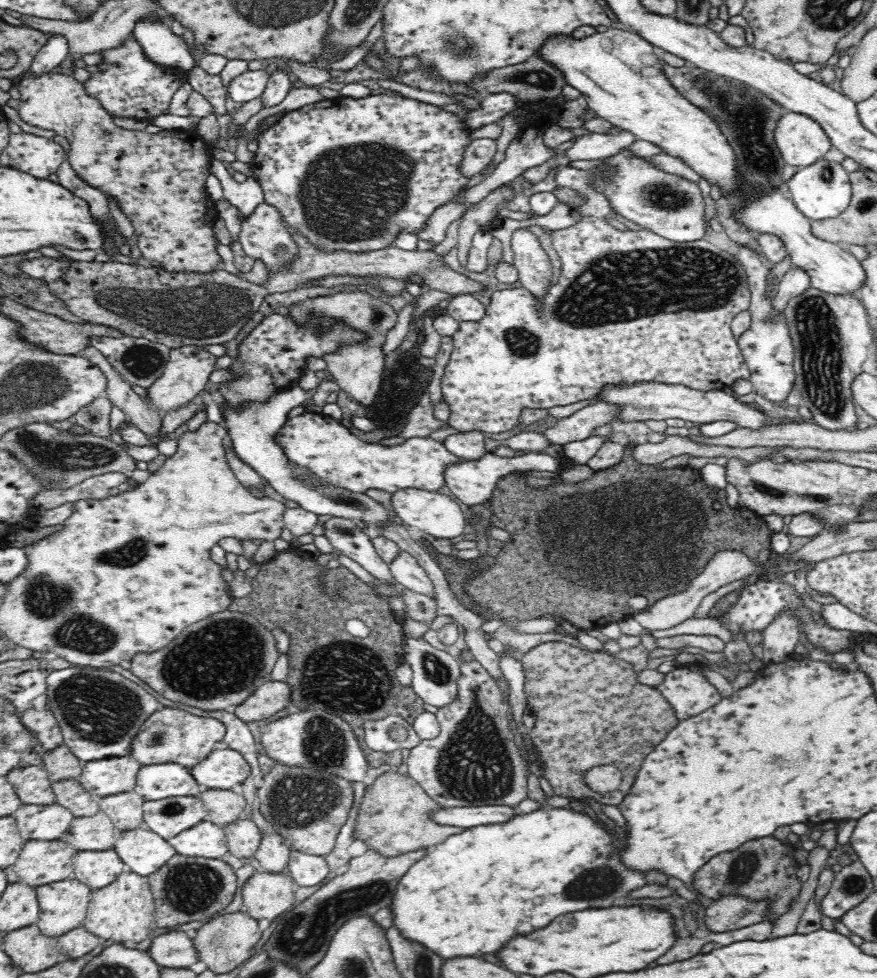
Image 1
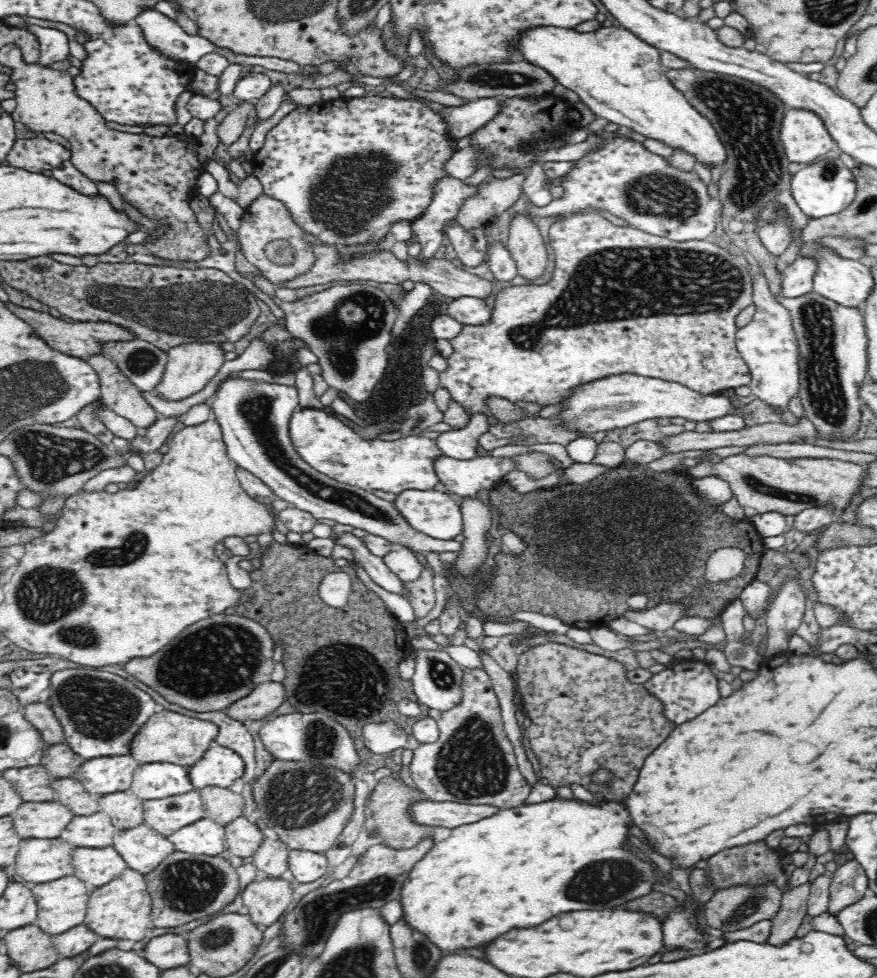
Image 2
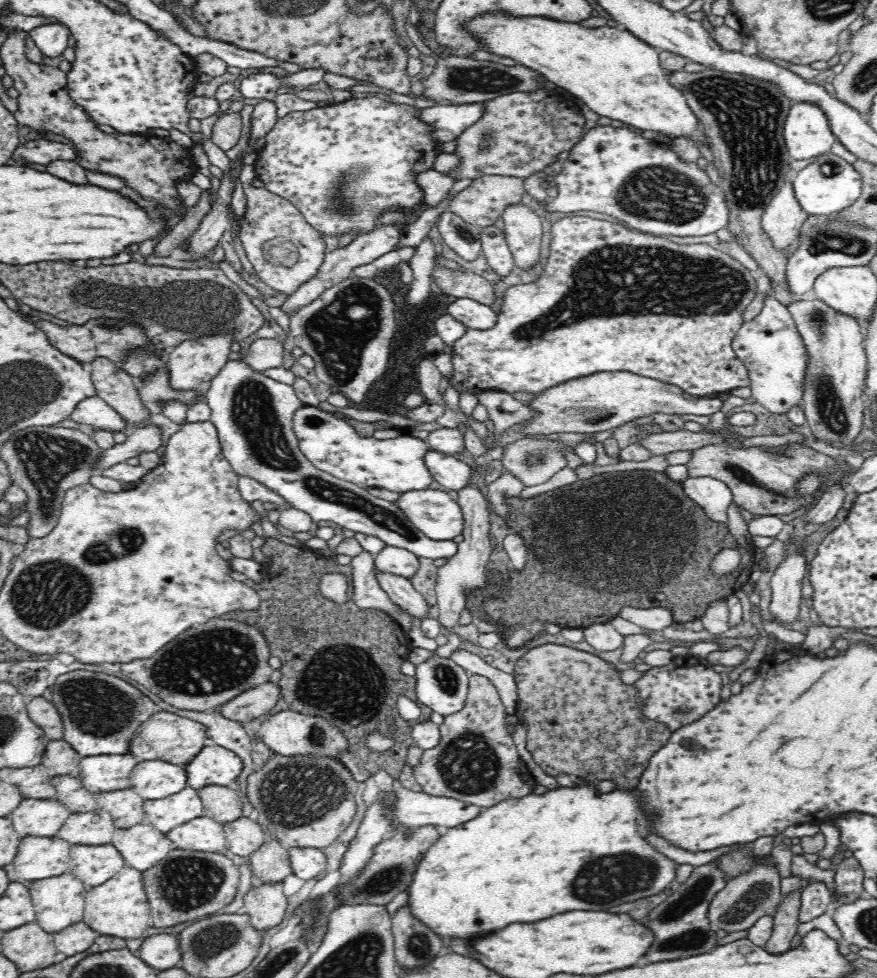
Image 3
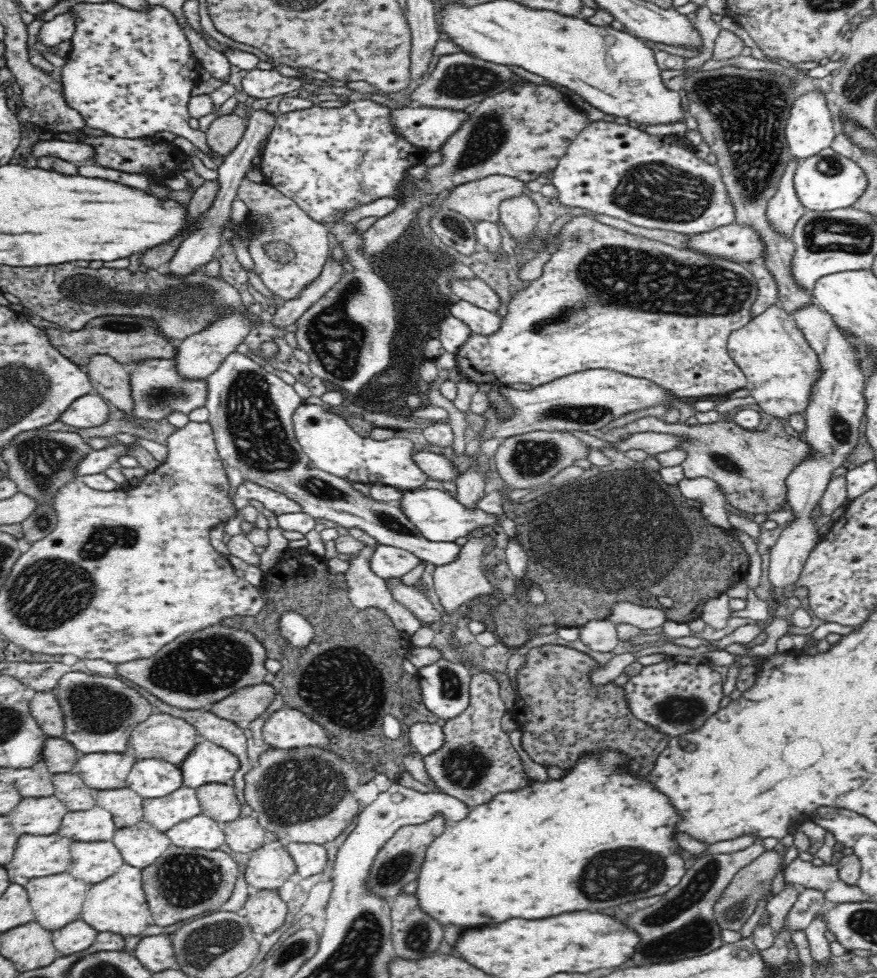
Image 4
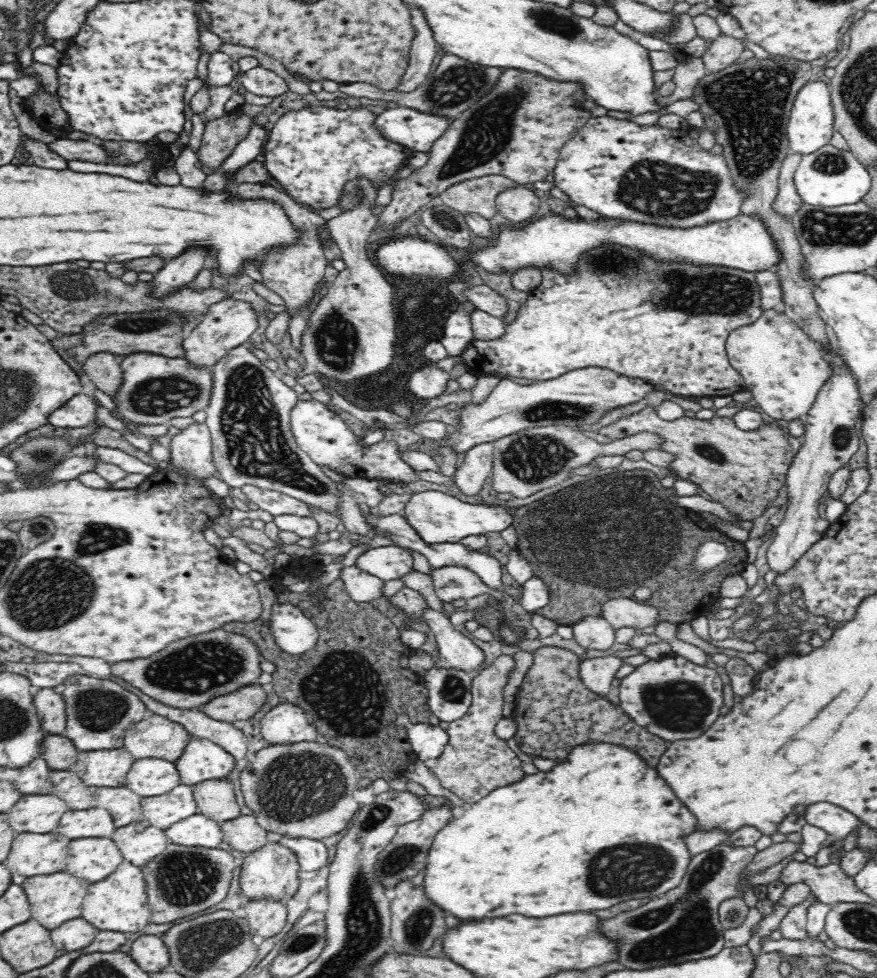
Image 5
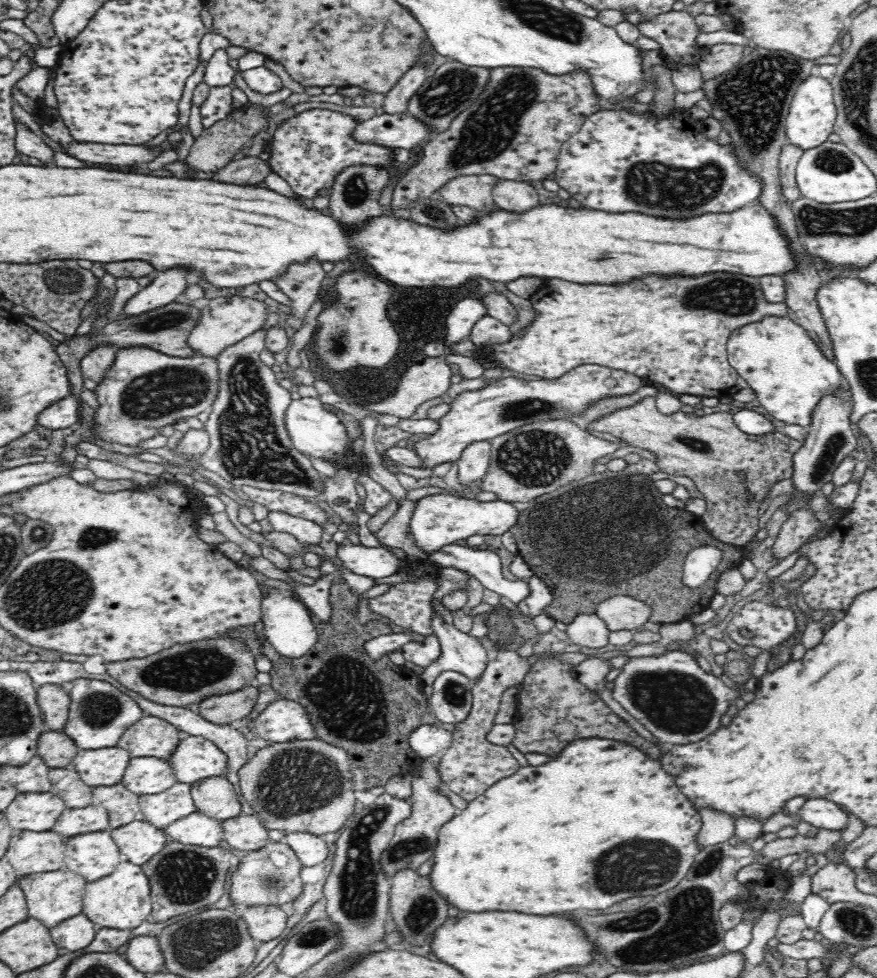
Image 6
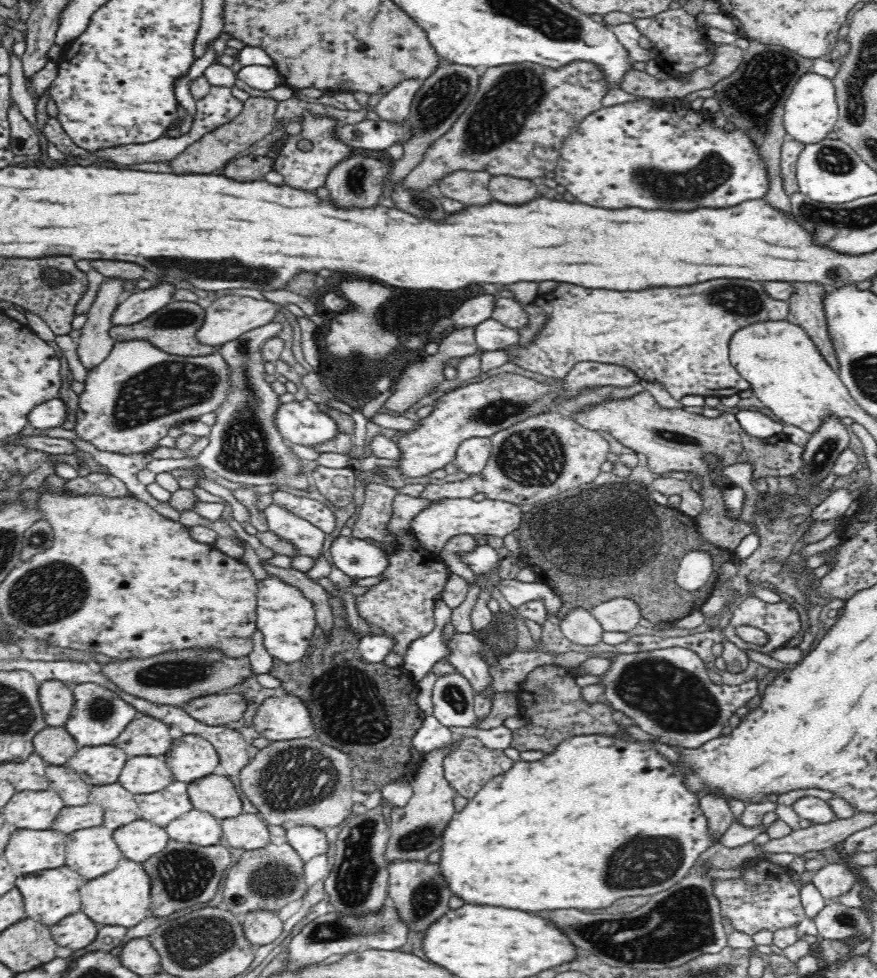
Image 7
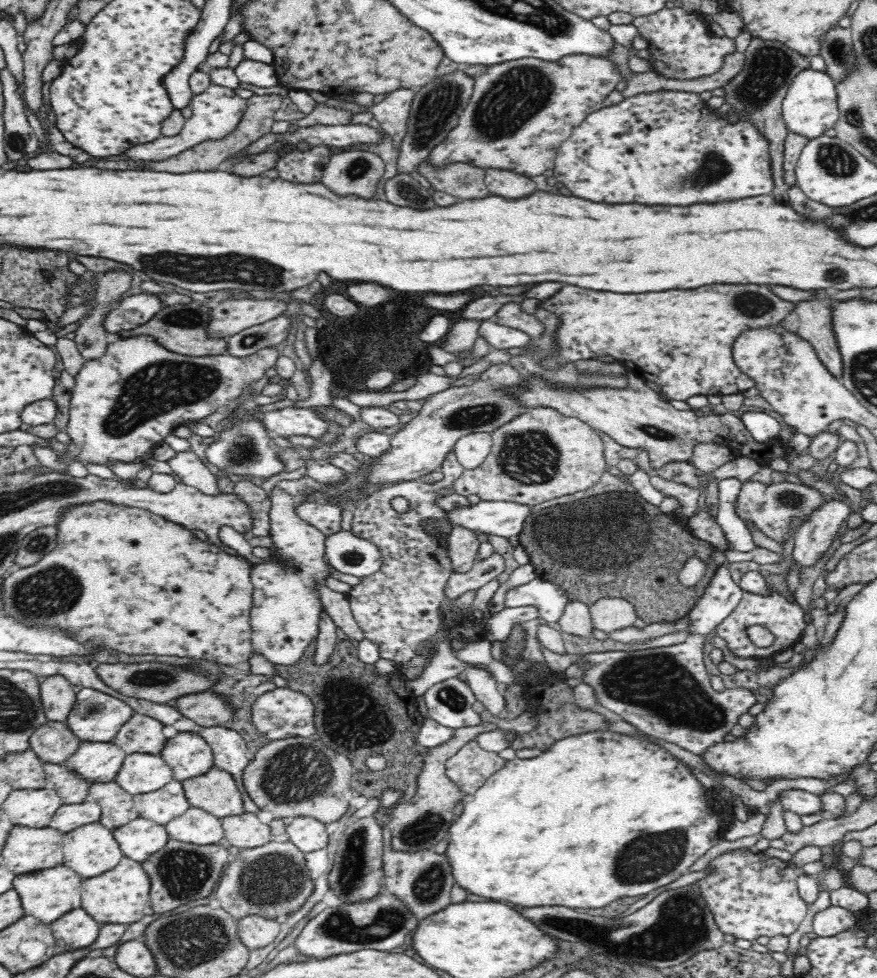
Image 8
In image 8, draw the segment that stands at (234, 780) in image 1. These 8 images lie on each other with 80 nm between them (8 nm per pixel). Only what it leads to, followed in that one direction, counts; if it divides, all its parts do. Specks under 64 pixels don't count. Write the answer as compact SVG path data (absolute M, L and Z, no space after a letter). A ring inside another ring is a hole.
M178 732L166 740L159 754L178 781L206 774L213 766L210 745L194 732Z

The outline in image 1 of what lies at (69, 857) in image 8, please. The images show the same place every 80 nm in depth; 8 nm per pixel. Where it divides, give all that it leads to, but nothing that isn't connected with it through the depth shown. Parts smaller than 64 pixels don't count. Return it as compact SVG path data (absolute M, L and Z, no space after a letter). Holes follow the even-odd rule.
M113 849L76 850L72 857L73 873L79 882L92 890L108 886L127 870L120 855Z

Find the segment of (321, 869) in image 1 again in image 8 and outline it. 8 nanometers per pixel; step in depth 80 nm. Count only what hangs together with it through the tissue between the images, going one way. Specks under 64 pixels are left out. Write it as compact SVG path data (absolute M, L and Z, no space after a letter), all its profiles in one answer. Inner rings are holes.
M294 816L287 821L289 841L302 852L314 852L328 844L326 826L311 816Z

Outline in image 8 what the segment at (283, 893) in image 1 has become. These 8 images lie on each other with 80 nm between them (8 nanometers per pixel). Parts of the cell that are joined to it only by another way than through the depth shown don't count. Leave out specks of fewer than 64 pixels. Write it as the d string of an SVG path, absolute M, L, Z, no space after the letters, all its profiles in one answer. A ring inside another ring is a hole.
M248 916L237 922L236 933L240 941L251 951L268 946L280 932L277 920Z

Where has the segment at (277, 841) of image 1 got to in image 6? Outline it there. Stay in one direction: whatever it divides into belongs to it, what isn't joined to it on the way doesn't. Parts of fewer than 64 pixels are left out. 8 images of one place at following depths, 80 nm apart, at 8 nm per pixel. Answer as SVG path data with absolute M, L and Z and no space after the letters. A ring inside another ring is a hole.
M271 841L255 851L247 851L230 878L230 901L237 912L252 906L276 906L293 903L303 892L300 872L303 864L284 841Z

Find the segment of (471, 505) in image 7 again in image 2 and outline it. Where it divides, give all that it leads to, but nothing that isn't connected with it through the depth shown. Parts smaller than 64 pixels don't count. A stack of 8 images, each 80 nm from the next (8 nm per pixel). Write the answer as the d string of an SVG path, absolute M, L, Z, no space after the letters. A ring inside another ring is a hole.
M404 490L394 501L412 528L437 540L453 540L463 534L463 516L454 498L432 490Z

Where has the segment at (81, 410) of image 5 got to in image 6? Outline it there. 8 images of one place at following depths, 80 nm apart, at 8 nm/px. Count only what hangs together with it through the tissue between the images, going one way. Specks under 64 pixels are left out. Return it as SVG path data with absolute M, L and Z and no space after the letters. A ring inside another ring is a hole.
M72 395L51 405L38 414L37 424L52 430L71 428L80 421L79 400Z

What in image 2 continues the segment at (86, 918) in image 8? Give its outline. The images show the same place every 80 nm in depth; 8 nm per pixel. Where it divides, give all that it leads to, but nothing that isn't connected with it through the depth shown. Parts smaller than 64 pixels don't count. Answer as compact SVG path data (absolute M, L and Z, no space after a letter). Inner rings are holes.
M82 923L62 934L53 935L53 944L59 954L70 958L91 949L99 938L98 934Z

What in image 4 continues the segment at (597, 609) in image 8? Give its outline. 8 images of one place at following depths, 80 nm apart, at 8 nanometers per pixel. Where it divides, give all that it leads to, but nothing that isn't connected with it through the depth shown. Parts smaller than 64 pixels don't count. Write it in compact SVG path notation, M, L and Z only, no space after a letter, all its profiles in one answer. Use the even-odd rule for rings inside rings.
M625 600L614 602L610 606L610 611L607 618L614 623L614 626L632 624L639 629L648 630L648 628L658 628L658 626L662 626L662 622L668 620L664 611L658 606L640 606Z

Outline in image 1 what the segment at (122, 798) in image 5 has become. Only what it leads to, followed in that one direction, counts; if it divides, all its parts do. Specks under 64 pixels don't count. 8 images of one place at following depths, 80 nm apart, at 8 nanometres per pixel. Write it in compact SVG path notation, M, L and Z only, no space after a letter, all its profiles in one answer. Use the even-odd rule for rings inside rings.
M136 791L100 796L97 799L100 810L110 817L116 831L132 830L144 825L144 800Z

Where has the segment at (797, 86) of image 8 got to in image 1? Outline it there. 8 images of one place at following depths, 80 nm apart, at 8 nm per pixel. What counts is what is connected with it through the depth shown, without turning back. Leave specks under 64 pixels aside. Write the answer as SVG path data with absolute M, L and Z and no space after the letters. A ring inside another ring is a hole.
M792 111L783 112L774 129L774 138L787 164L798 167L814 164L833 145L818 122Z

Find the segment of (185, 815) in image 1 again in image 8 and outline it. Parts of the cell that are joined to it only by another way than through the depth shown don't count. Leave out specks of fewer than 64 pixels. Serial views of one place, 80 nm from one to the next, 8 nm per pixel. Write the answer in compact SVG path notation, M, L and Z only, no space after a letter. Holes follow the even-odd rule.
M178 780L152 792L134 795L136 808L140 817L144 817L161 825L166 825L173 818L184 814L190 804L184 796L182 783Z

